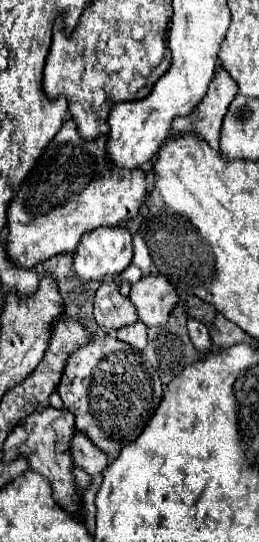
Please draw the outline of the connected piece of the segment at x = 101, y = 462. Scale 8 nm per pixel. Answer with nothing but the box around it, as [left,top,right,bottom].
[72,433,108,477]

